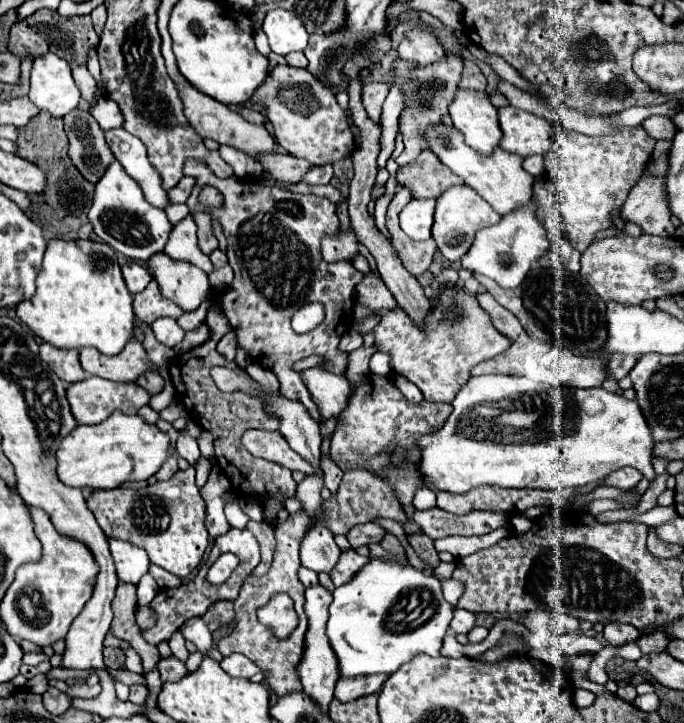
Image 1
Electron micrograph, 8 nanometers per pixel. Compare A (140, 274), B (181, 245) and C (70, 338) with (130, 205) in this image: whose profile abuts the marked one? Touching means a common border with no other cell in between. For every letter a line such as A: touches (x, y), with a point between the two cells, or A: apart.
A: touches (135, 260)
B: touches (168, 237)
C: touches (109, 245)

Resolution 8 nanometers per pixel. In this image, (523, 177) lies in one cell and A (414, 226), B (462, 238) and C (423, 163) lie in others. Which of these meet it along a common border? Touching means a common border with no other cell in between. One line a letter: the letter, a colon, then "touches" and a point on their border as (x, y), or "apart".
A: apart
B: touches (483, 199)
C: touches (447, 166)

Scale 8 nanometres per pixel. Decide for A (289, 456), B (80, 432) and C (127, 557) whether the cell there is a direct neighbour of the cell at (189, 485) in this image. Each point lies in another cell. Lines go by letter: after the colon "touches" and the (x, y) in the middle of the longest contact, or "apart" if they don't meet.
A: apart
B: touches (108, 489)
C: touches (133, 544)

